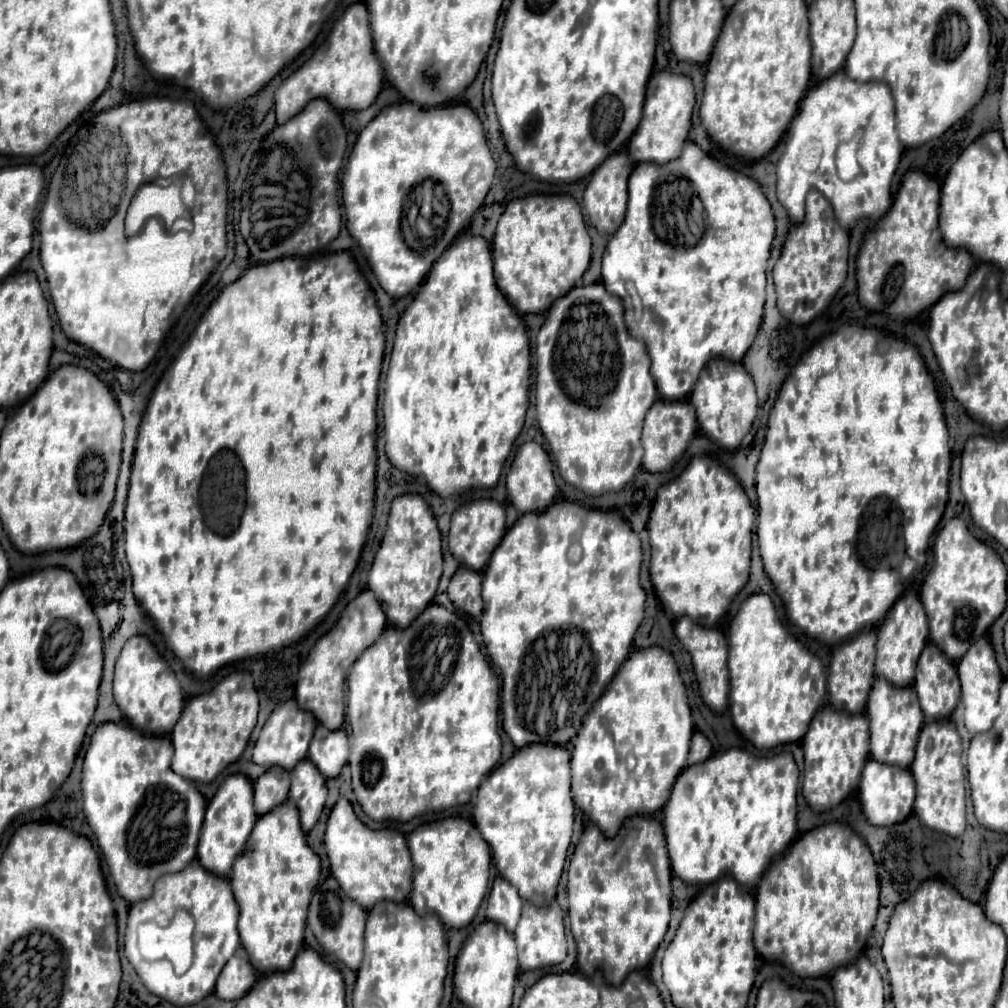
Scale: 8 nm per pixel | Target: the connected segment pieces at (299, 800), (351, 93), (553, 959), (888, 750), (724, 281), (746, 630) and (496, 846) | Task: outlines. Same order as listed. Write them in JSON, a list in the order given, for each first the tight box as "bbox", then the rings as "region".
[{"bbox":[288,760,326,832],"region":[[[302,760],[290,774],[292,774],[292,786],[288,800],[294,802],[300,812],[302,830],[310,832],[324,810],[326,780],[318,772],[318,768],[310,764],[310,760]]]},{"bbox":[274,2,382,124],"region":[[[358,2],[352,4],[342,14],[342,18],[332,28],[328,40],[314,52],[314,56],[280,84],[280,88],[276,90],[276,106],[274,106],[276,122],[286,124],[314,98],[326,98],[340,112],[366,110],[376,100],[380,88],[382,88],[382,68],[370,44],[368,12],[366,6]]]},{"bbox":[514,902,568,972],"region":[[[526,902],[524,908],[522,908],[522,916],[520,916],[514,938],[516,938],[516,944],[518,944],[518,962],[520,962],[522,972],[560,964],[568,954],[562,908],[558,904],[552,904],[548,908],[536,908],[534,904]]]},{"bbox":[866,680,922,768],"region":[[[886,680],[874,682],[874,688],[868,696],[866,714],[870,718],[870,752],[872,758],[880,764],[892,764],[898,768],[908,768],[914,760],[914,748],[918,742],[918,734],[922,730],[922,710],[918,708],[918,696],[914,696],[914,688],[894,688],[886,684]]]},{"bbox":[602,142,776,402],"region":[[[686,142],[682,156],[678,160],[674,160],[674,164],[666,164],[666,168],[654,168],[654,164],[638,164],[628,180],[628,192],[630,192],[630,200],[628,200],[626,218],[624,218],[622,226],[618,228],[618,232],[612,234],[612,238],[608,240],[608,246],[604,250],[602,284],[610,294],[614,294],[622,300],[624,322],[626,322],[630,336],[644,342],[646,352],[652,360],[652,376],[654,376],[660,398],[676,402],[676,400],[684,400],[690,396],[690,392],[700,376],[700,370],[704,368],[704,364],[708,360],[726,358],[730,362],[740,362],[744,358],[744,354],[748,352],[748,348],[752,346],[754,336],[762,322],[762,308],[764,308],[764,300],[766,300],[766,266],[770,260],[776,224],[774,224],[772,208],[770,208],[762,188],[752,178],[748,178],[740,172],[734,172],[728,166],[720,164],[718,160],[710,158],[694,142]]]},{"bbox":[728,594,826,748],"region":[[[752,594],[736,614],[728,630],[728,668],[730,668],[730,714],[738,732],[756,748],[774,748],[804,738],[810,720],[826,698],[826,674],[822,662],[794,640],[776,618],[776,610],[768,596]]]},{"bbox":[474,744,574,906],"region":[[[534,744],[534,748],[516,752],[482,782],[474,824],[488,842],[500,876],[510,880],[524,900],[536,906],[554,900],[574,826],[568,750]]]}]

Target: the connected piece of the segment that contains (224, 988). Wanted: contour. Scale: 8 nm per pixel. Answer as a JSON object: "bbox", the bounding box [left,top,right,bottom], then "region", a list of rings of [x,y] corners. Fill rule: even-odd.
{"bbox":[214,952,254,1000],"region":[[[242,952],[234,954],[218,976],[214,994],[220,1000],[240,1000],[254,986],[254,968]]]}

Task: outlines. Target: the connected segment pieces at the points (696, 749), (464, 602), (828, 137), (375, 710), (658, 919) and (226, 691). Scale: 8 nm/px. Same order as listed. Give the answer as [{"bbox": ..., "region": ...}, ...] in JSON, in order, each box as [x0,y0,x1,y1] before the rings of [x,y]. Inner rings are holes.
[{"bbox":[688,732,712,766],"region":[[[694,732],[692,742],[690,742],[688,764],[692,766],[692,764],[700,764],[700,762],[708,760],[708,758],[710,758],[710,750],[712,750],[712,746],[710,746],[708,738],[706,738],[704,734],[700,734],[700,732]]]},{"bbox":[448,566,482,618],"region":[[[460,566],[450,580],[448,598],[458,610],[466,612],[472,618],[478,618],[482,614],[480,586],[482,586],[482,574]]]},{"bbox":[776,70,904,230],"region":[[[840,70],[834,76],[822,80],[802,100],[800,112],[790,124],[784,154],[782,154],[780,162],[776,164],[776,174],[778,174],[776,196],[778,196],[780,204],[786,208],[792,224],[802,224],[804,222],[806,196],[808,196],[810,190],[818,190],[820,194],[824,194],[830,200],[838,224],[846,230],[850,230],[862,218],[878,222],[888,212],[888,208],[892,206],[892,180],[894,180],[894,174],[898,170],[902,152],[904,152],[904,148],[902,148],[902,142],[898,140],[898,134],[896,134],[894,100],[892,100],[890,88],[884,82],[862,82],[862,84],[858,84],[856,80],[850,80],[844,70]],[[858,128],[864,128],[866,136],[870,136],[870,140],[866,140],[866,142],[872,142],[872,136],[874,136],[874,144],[872,144],[872,152],[870,152],[870,160],[868,160],[868,172],[862,174],[860,178],[852,180],[852,182],[844,182],[838,176],[836,150],[844,140],[852,138]]]},{"bbox":[346,604,502,822],"region":[[[432,604],[430,608],[426,608],[426,612],[422,612],[422,616],[418,616],[418,620],[414,620],[414,624],[410,624],[410,628],[404,628],[404,630],[388,628],[378,638],[378,644],[370,646],[366,652],[362,652],[362,656],[358,658],[354,668],[350,668],[350,676],[348,676],[348,708],[346,708],[346,720],[350,724],[348,766],[352,772],[352,790],[356,794],[358,804],[362,806],[364,814],[376,822],[382,822],[382,820],[408,822],[426,812],[442,812],[446,808],[470,802],[470,798],[478,790],[482,778],[500,760],[502,742],[498,736],[498,692],[500,692],[498,676],[492,670],[486,656],[480,654],[480,646],[476,644],[470,628],[466,626],[466,622],[460,616],[446,610],[444,606]]]},{"bbox":[568,816,670,986],"region":[[[634,816],[614,840],[606,840],[594,824],[586,826],[568,870],[570,930],[578,946],[578,968],[586,976],[602,970],[610,986],[620,986],[630,972],[648,968],[668,930],[670,880],[666,842],[656,818]]]},{"bbox":[172,672,258,784],"region":[[[232,672],[210,694],[188,700],[174,732],[174,758],[172,770],[186,780],[210,784],[224,768],[234,764],[256,726],[258,720],[258,694],[250,672]]]}]

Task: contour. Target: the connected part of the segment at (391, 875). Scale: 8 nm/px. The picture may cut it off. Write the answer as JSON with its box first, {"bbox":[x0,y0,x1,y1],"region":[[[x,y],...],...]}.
{"bbox":[324,798,412,910],"region":[[[340,798],[328,816],[324,844],[330,860],[330,872],[346,892],[348,900],[360,904],[364,910],[370,910],[380,900],[408,900],[412,892],[412,860],[402,834],[390,828],[370,830],[358,820],[352,804],[346,798]]]}

